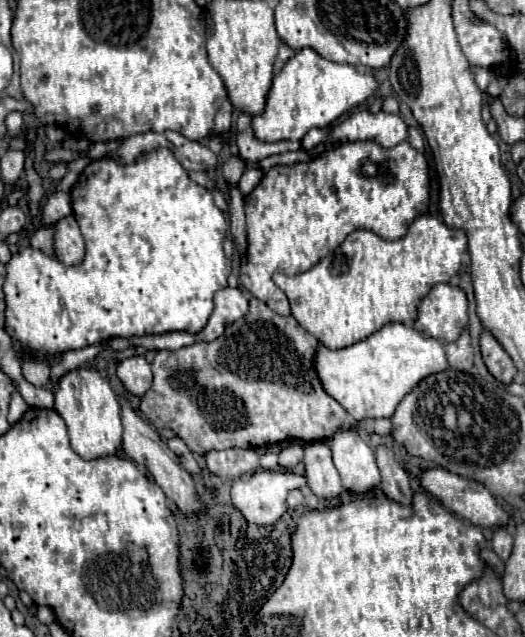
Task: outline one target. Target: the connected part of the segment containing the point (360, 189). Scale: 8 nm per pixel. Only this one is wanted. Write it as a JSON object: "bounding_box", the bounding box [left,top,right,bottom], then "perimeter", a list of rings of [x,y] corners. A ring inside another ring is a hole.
{"bounding_box":[240,141,428,315],"perimeter":[[[354,141],[354,143],[336,143],[334,149],[324,151],[322,155],[294,165],[276,165],[264,173],[262,181],[246,197],[246,229],[248,229],[248,265],[240,269],[242,287],[256,299],[264,301],[268,307],[274,307],[278,315],[290,315],[290,305],[286,295],[272,293],[272,273],[280,271],[286,275],[298,275],[314,267],[322,257],[334,251],[346,235],[356,229],[374,231],[382,239],[400,239],[406,235],[408,225],[416,215],[428,209],[428,165],[420,151],[410,143],[402,141],[390,149],[374,141]],[[364,161],[372,161],[378,171],[376,175],[364,175],[360,169]]]}

